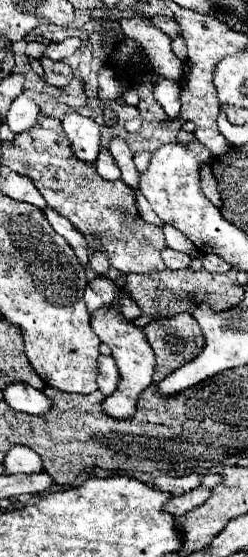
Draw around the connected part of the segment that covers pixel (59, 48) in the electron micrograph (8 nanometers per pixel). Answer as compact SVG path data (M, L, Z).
M76 37L66 39L62 43L50 43L48 49L46 49L46 57L50 57L50 59L64 59L64 57L70 57L78 47L80 47L80 41Z

